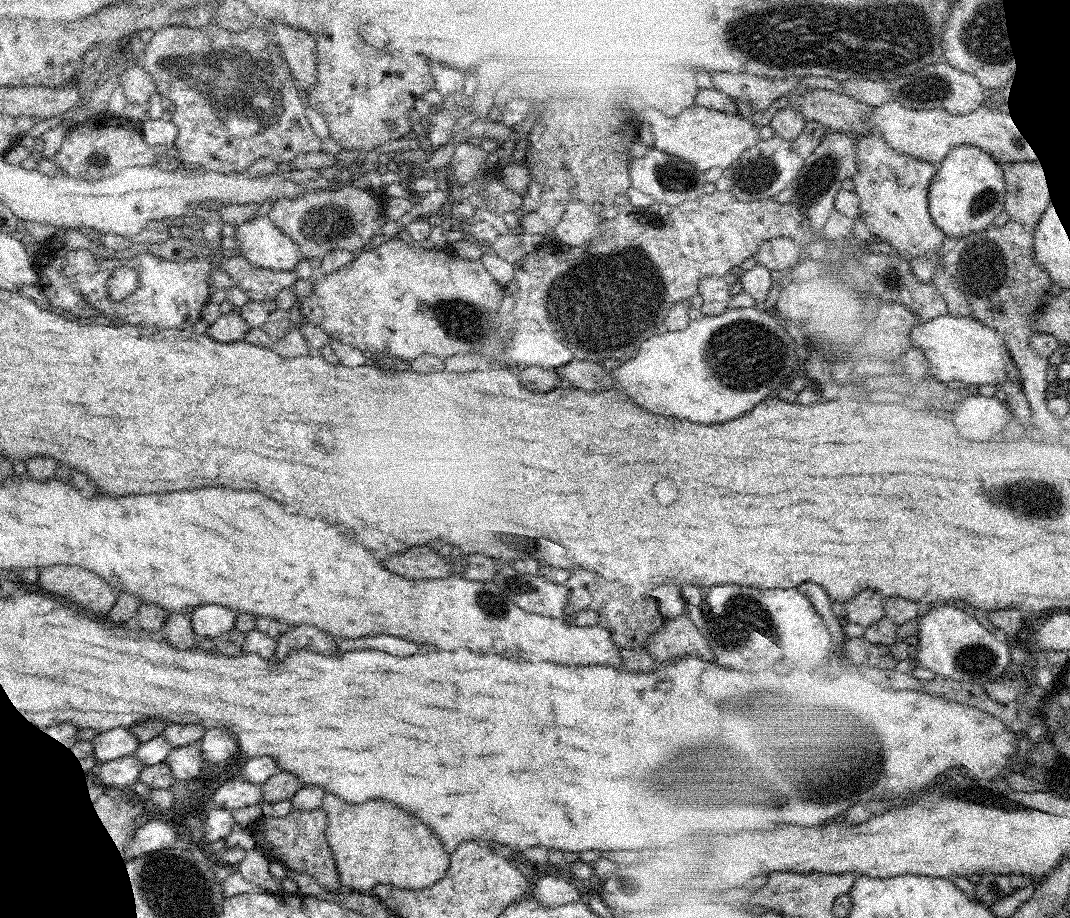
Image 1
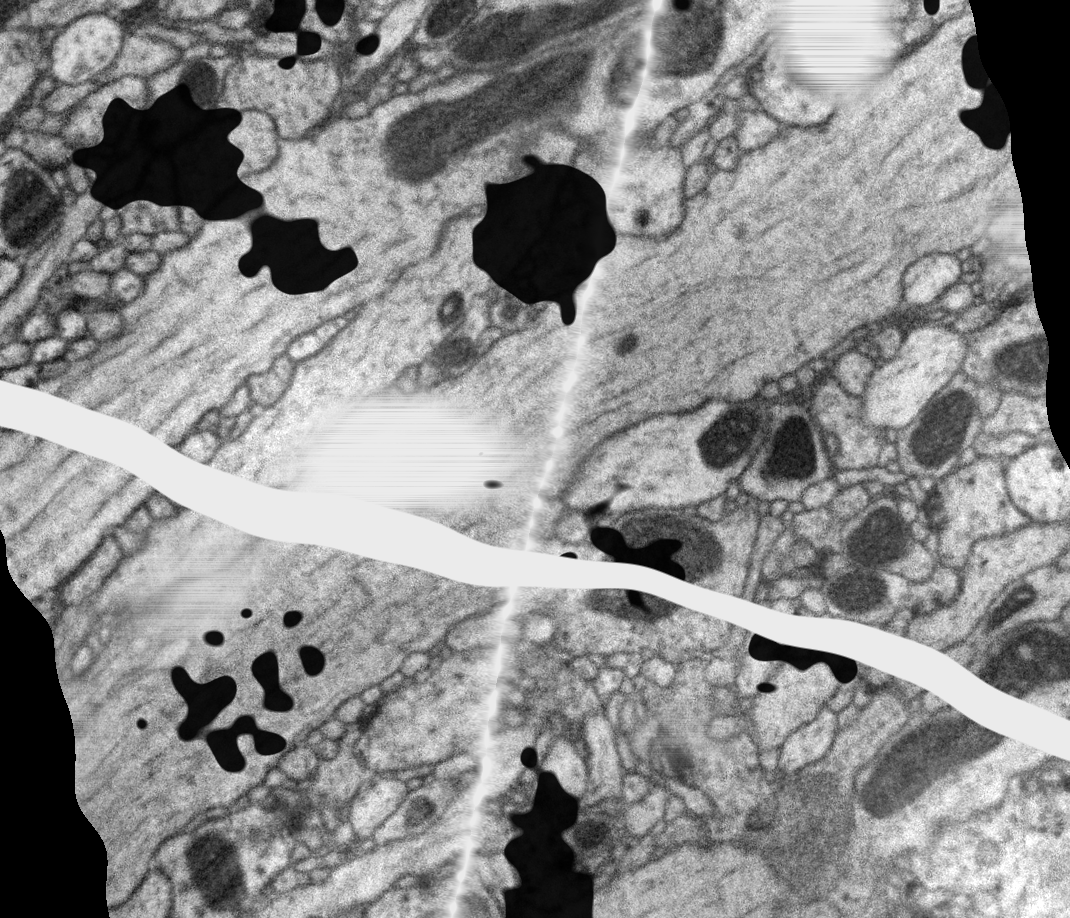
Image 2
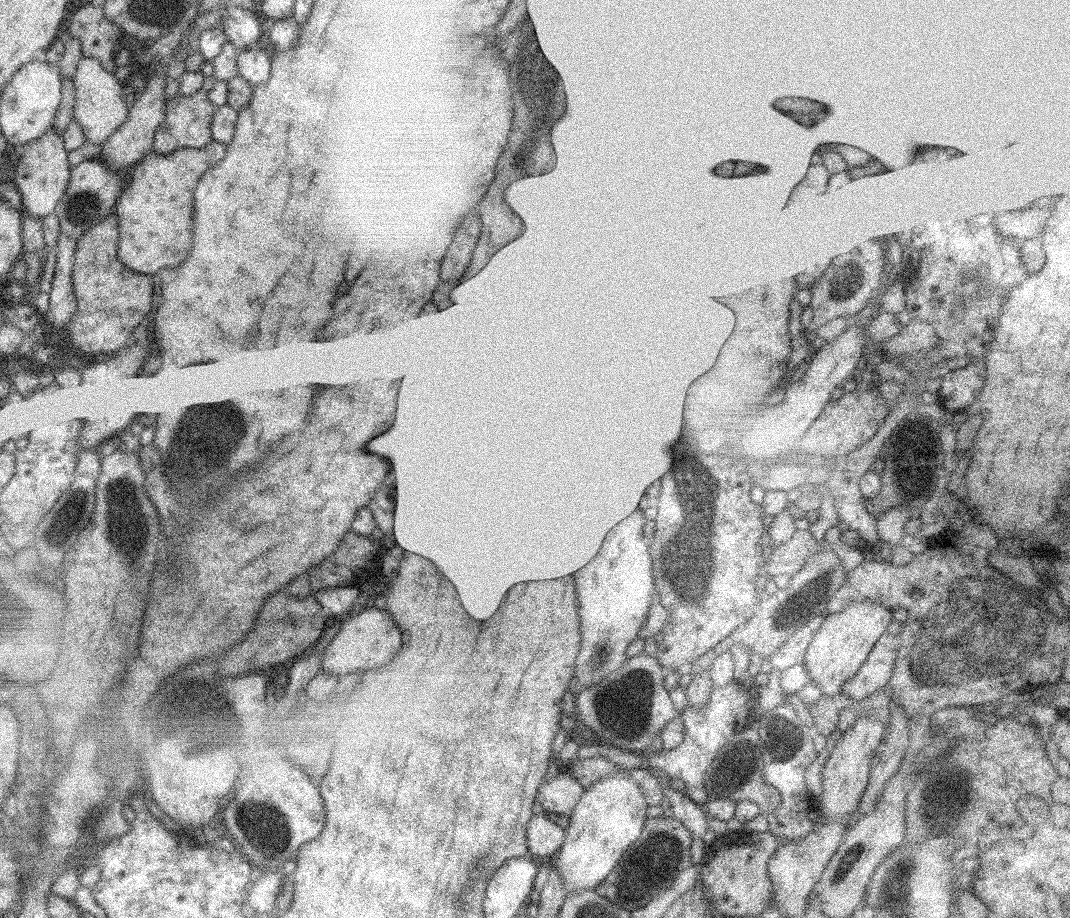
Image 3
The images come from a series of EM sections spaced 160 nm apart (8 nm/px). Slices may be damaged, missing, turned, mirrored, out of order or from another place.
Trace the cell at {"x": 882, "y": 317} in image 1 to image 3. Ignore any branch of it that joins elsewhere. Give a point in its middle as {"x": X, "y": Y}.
{"x": 559, "y": 796}

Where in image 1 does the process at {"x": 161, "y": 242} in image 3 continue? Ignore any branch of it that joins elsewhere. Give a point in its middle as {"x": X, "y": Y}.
{"x": 385, "y": 844}

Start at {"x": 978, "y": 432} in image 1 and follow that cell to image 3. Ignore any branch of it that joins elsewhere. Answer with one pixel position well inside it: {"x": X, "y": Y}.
{"x": 509, "y": 888}

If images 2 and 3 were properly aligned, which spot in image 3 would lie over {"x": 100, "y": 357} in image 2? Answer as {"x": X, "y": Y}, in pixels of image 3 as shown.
{"x": 322, "y": 34}

